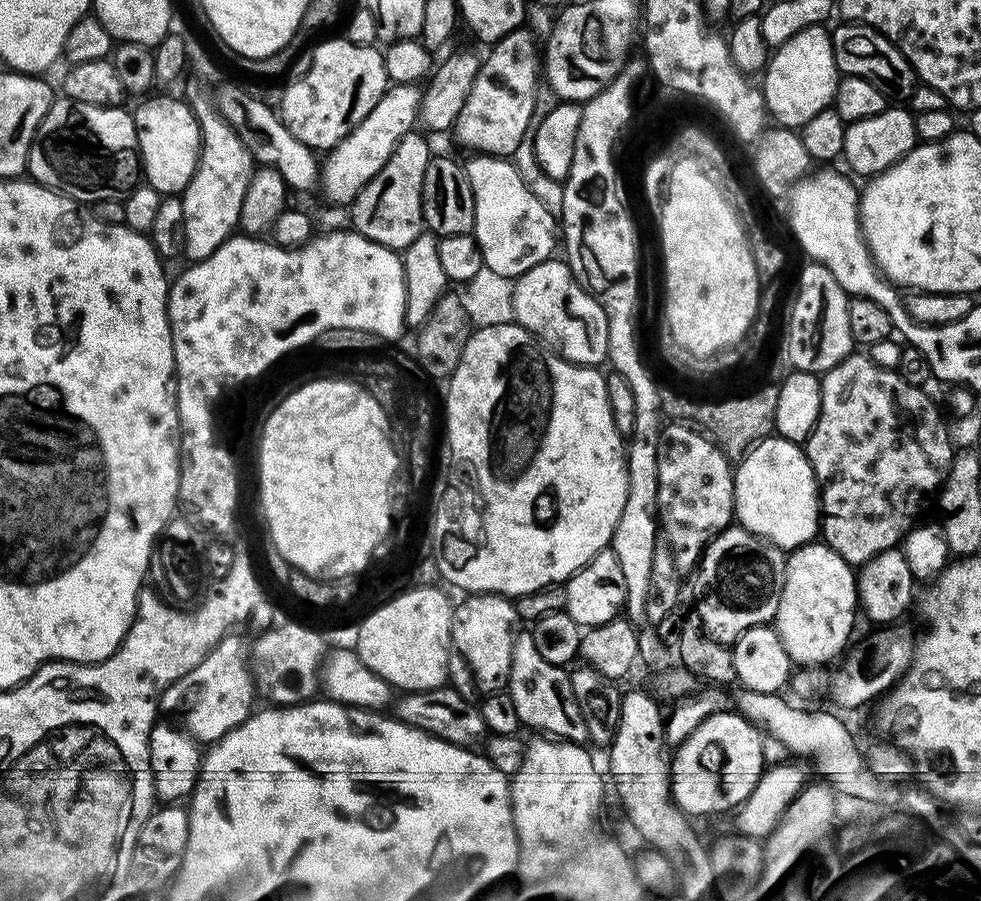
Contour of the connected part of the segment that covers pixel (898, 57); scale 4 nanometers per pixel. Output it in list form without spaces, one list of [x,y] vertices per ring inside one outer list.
[[[840,22],[837,25],[830,32],[837,73],[841,77],[862,78],[870,82],[870,86],[878,86],[878,90],[882,90],[889,101],[907,101],[912,89],[918,84],[916,72],[908,64],[908,59],[882,33],[870,26],[851,22]]]

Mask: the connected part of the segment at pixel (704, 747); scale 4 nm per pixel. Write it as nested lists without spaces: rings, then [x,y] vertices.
[[[733,711],[716,712],[704,721],[678,744],[677,752],[671,757],[670,796],[681,813],[693,812],[700,816],[703,812],[728,812],[739,809],[746,798],[758,786],[760,775],[766,771],[764,764],[764,744],[760,741],[762,732],[751,720]]]

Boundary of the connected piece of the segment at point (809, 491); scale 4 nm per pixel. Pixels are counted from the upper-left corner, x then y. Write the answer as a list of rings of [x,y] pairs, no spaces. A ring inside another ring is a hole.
[[[775,434],[748,451],[734,468],[734,509],[739,527],[781,550],[795,550],[817,539],[822,528],[820,488],[807,451]]]

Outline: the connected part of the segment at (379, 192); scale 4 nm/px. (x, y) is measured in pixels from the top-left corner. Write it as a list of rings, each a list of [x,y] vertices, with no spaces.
[[[407,132],[394,146],[394,154],[366,182],[366,186],[351,201],[351,227],[361,236],[370,238],[370,242],[381,244],[393,250],[405,250],[425,231],[422,214],[422,178],[426,178],[426,166],[430,159],[428,144],[418,134]]]

